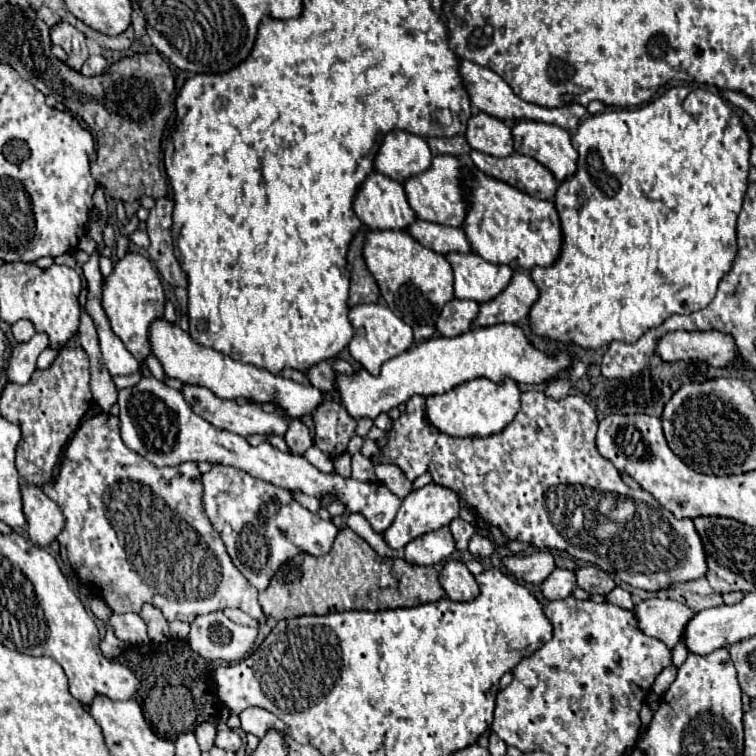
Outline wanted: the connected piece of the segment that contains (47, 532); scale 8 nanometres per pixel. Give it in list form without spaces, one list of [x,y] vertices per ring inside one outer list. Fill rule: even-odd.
[[[22,486],[26,532],[38,546],[50,546],[64,528],[64,514],[38,486]]]

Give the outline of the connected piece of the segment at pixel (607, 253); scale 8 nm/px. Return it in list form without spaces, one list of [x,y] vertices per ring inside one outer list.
[[[676,86],[664,92],[660,98],[640,106],[636,110],[606,110],[594,116],[588,116],[580,122],[576,134],[572,136],[572,144],[578,150],[578,172],[564,180],[556,192],[556,210],[562,222],[562,254],[550,268],[532,268],[530,276],[540,290],[540,298],[534,302],[530,310],[530,326],[536,334],[560,340],[560,342],[574,342],[582,348],[602,348],[614,340],[622,342],[636,342],[648,328],[660,326],[672,314],[692,314],[696,310],[706,308],[722,280],[724,274],[730,272],[734,264],[736,246],[736,220],[742,210],[742,200],[748,186],[748,170],[750,170],[750,150],[752,142],[746,132],[746,124],[742,122],[740,114],[734,112],[720,94],[702,88],[690,86]]]

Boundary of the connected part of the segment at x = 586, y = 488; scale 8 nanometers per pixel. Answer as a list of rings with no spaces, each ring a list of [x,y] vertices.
[[[524,392],[516,418],[500,434],[488,438],[450,438],[432,432],[426,422],[424,404],[426,398],[422,396],[410,398],[406,412],[394,422],[392,432],[388,432],[386,446],[370,458],[372,464],[394,464],[410,482],[428,472],[436,484],[460,494],[466,504],[478,510],[478,516],[484,522],[500,528],[508,540],[518,540],[538,550],[566,550],[570,556],[590,562],[634,588],[660,592],[708,574],[706,552],[694,522],[688,518],[678,520],[670,510],[656,502],[650,492],[642,488],[634,492],[628,488],[614,464],[598,454],[596,412],[580,396],[570,394],[552,400],[544,392]]]

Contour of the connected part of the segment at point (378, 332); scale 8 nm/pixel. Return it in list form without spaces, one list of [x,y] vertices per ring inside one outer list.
[[[360,304],[360,306],[350,308],[348,318],[350,318],[350,324],[352,324],[356,330],[364,328],[364,334],[360,334],[360,332],[354,334],[348,350],[350,350],[350,354],[354,356],[354,360],[360,362],[372,376],[378,376],[380,366],[382,366],[386,360],[402,354],[402,352],[408,350],[408,348],[412,346],[412,342],[414,342],[412,328],[410,328],[406,322],[402,322],[388,306],[382,306],[382,304]]]

